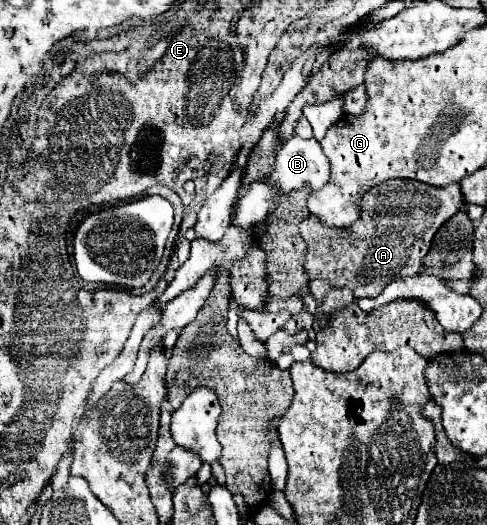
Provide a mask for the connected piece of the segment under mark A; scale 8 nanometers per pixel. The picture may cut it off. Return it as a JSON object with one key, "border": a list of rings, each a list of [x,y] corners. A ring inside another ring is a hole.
{"border":[[[391,179],[365,193],[361,219],[353,227],[337,231],[335,227],[325,227],[315,215],[305,217],[299,231],[307,243],[305,273],[317,303],[333,287],[351,289],[355,299],[377,297],[393,279],[419,275],[433,235],[463,207],[459,189],[459,183],[433,187],[407,179]],[[347,267],[351,269],[351,281],[325,281],[321,277],[325,271],[327,275],[347,275]]]}

